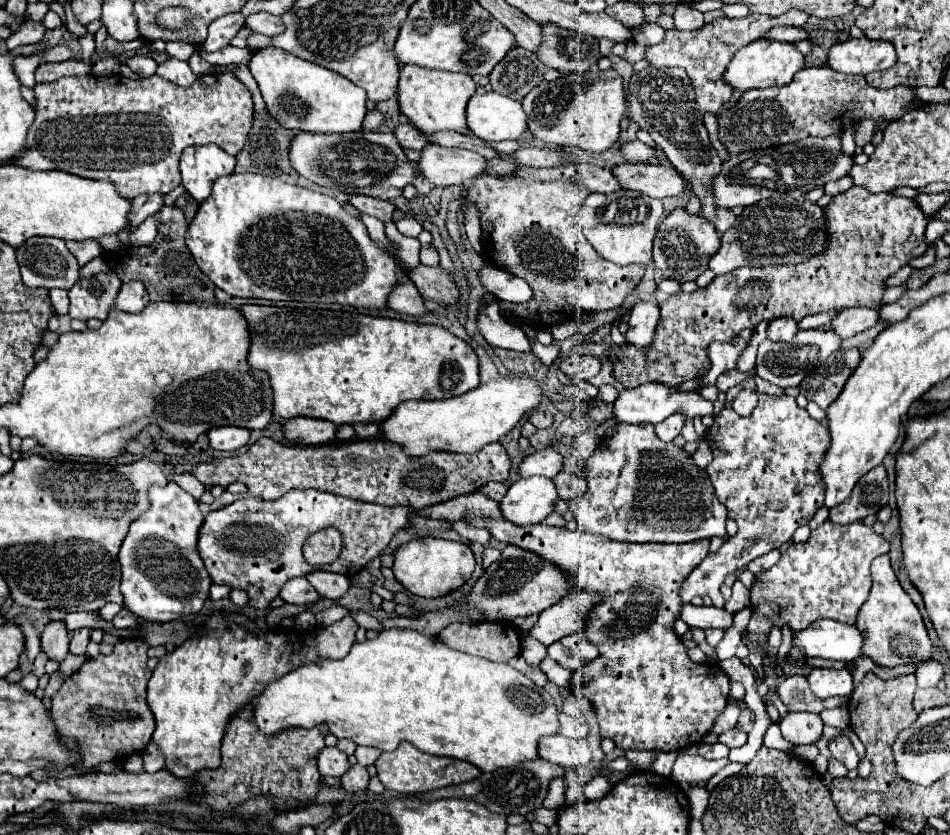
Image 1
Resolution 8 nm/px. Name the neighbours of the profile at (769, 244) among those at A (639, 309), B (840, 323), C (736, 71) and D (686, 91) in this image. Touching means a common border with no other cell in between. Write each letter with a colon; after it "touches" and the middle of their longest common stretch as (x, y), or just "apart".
A: apart
B: apart
C: apart
D: touches (729, 228)

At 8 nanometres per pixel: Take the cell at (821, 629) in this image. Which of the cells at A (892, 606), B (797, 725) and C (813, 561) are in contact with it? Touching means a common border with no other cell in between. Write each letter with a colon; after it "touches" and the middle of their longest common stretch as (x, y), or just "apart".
A: touches (863, 636)
B: apart
C: touches (827, 618)

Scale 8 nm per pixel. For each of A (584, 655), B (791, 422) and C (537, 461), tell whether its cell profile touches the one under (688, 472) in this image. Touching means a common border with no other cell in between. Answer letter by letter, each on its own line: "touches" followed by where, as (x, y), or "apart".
A: apart
B: touches (715, 493)
C: touches (559, 454)

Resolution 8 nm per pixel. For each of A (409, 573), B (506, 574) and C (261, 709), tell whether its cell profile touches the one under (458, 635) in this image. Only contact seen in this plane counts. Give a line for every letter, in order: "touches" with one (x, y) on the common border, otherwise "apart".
A: apart
B: touches (497, 621)
C: touches (468, 652)

